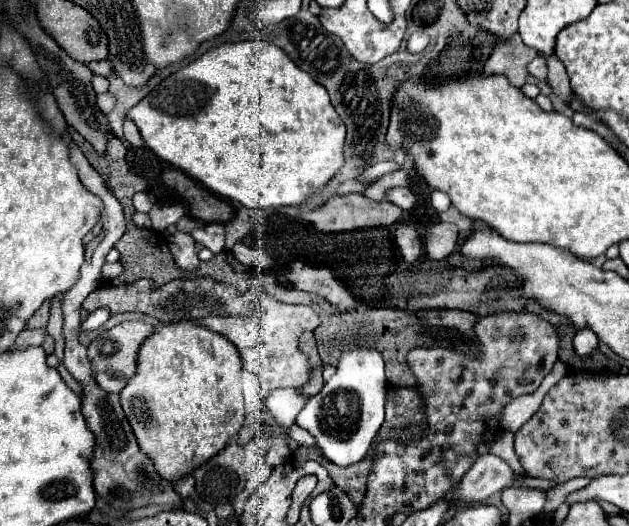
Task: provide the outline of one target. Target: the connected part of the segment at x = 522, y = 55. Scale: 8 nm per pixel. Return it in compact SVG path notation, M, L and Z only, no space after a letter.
M514 35L508 43L494 47L494 53L484 63L484 75L506 75L514 87L522 87L528 77L526 65L536 55L534 49L522 43L520 35Z

